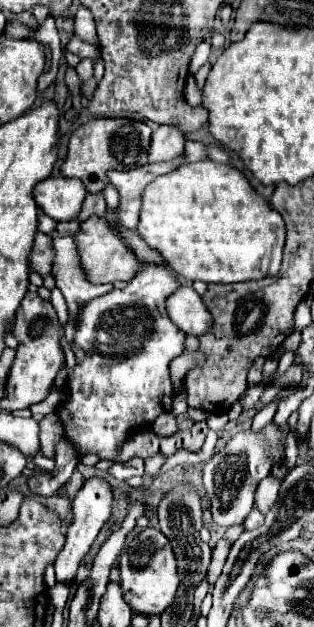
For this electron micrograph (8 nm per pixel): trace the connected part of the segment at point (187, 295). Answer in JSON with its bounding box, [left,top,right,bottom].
[167,286,209,336]

